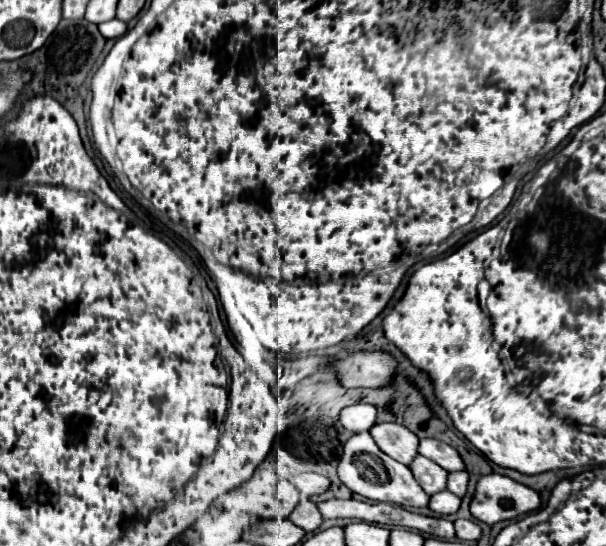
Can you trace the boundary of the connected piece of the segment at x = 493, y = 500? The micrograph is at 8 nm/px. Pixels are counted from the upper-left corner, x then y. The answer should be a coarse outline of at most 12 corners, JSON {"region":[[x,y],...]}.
{"region":[[502,474],[482,476],[470,504],[490,526],[538,508],[536,490]]}

